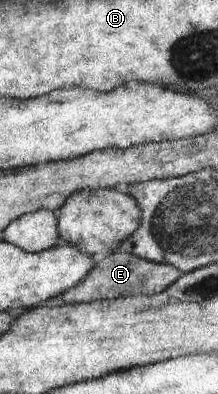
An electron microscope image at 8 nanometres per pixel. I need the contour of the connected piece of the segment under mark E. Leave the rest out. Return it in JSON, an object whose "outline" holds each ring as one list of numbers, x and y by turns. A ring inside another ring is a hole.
{"outline":[[115,251,105,257,101,262,95,263,93,269,87,273,87,277,77,283,75,287,63,291,55,299,43,301,41,305,63,305,63,303,87,303,87,301,97,301,97,299,111,299,111,297,121,297,121,295,133,295,133,293,161,293,177,281,182,276,182,271,167,264,141,259,125,251]]}

